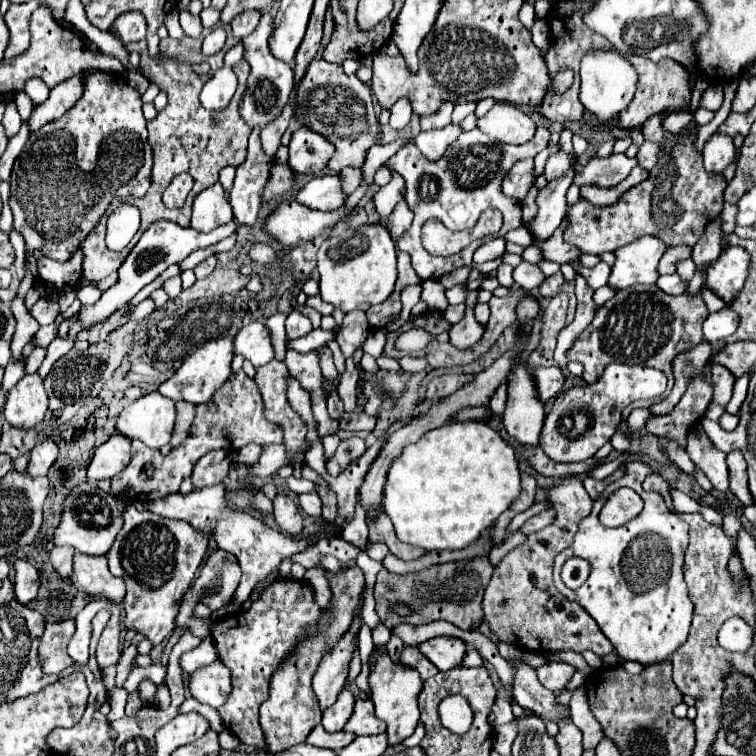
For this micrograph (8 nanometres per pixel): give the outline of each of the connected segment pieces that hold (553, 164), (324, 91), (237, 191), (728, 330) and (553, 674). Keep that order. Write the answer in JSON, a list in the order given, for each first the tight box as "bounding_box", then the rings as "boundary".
[{"bounding_box":[544,152,576,180],"boundary":[[[556,152],[556,154],[552,154],[552,156],[548,158],[544,174],[546,174],[546,178],[548,178],[548,180],[554,180],[554,178],[558,178],[558,176],[566,174],[568,170],[572,170],[572,168],[574,168],[574,164],[576,164],[576,156],[574,156],[574,154]]]},{"bounding_box":[294,58,380,172],"boundary":[[[318,58],[310,62],[304,78],[296,86],[294,120],[300,126],[322,134],[330,144],[334,144],[336,152],[328,162],[328,168],[334,172],[340,172],[346,166],[360,168],[364,164],[368,148],[380,138],[380,126],[372,108],[370,88],[356,76],[346,76],[342,66]]]},{"bounding_box":[230,128,274,226],"boundary":[[[254,128],[250,134],[246,160],[236,168],[234,186],[230,190],[230,204],[234,208],[234,218],[252,226],[260,212],[260,192],[268,180],[268,172],[274,160],[262,152],[260,146],[260,128]]]},{"bounding_box":[704,308,738,342],"boundary":[[[722,308],[714,312],[704,322],[704,340],[706,342],[722,342],[732,336],[738,328],[738,314],[730,308]]]},{"bounding_box":[536,660,576,690],"boundary":[[[552,660],[552,662],[546,662],[542,668],[538,668],[536,674],[538,674],[538,680],[542,682],[542,686],[546,686],[550,690],[564,690],[566,684],[576,674],[576,668],[572,664]]]}]

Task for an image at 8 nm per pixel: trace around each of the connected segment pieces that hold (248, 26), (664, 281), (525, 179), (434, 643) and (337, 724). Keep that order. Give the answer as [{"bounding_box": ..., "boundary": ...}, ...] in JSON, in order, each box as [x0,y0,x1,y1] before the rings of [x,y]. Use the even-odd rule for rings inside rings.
[{"bounding_box":[230,12,260,40],"boundary":[[[244,12],[242,16],[236,16],[236,18],[230,22],[234,38],[242,40],[242,38],[250,36],[250,34],[258,28],[258,22],[260,22],[260,12]]]},{"bounding_box":[656,274,688,296],"boundary":[[[670,274],[670,276],[660,276],[656,286],[666,292],[666,294],[672,294],[672,296],[678,296],[678,294],[684,294],[688,290],[688,282],[684,282],[678,274]]]},{"bounding_box":[502,158,534,200],"boundary":[[[526,158],[514,164],[510,174],[502,182],[502,192],[506,192],[506,196],[514,196],[516,200],[524,200],[532,186],[534,186],[534,160]]]},{"bounding_box":[418,636,466,672],"boundary":[[[444,636],[434,638],[434,640],[426,640],[426,644],[420,644],[418,648],[442,672],[462,666],[462,660],[466,654],[466,644],[462,640],[444,638]]]},{"bounding_box":[322,690,354,732],"boundary":[[[342,690],[336,704],[330,706],[324,716],[322,716],[322,726],[328,730],[328,732],[340,732],[344,728],[344,724],[350,720],[354,712],[354,696],[350,690]]]}]

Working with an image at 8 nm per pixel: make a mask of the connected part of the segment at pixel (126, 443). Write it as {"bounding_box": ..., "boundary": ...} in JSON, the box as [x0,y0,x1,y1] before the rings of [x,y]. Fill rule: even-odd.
{"bounding_box":[88,434,132,482],"boundary":[[[112,434],[108,442],[94,450],[92,462],[88,466],[88,478],[96,482],[112,478],[118,472],[122,472],[122,468],[126,468],[130,460],[132,460],[130,440],[122,434]]]}

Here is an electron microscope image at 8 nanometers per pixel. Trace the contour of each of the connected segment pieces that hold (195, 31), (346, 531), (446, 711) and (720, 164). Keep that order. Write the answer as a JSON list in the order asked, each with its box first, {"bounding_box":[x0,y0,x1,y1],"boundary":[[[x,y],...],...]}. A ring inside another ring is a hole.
[{"bounding_box":[180,12,202,38],"boundary":[[[180,12],[180,24],[182,24],[186,36],[196,38],[196,36],[200,36],[200,32],[202,32],[200,16],[192,16],[192,14],[188,14],[188,12]]]},{"bounding_box":[342,502,368,548],"boundary":[[[358,502],[356,504],[356,516],[342,528],[342,536],[360,548],[364,548],[368,542],[368,526],[366,526],[364,518],[366,518],[366,510]]]},{"bounding_box":[438,694,474,734],"boundary":[[[458,694],[444,698],[440,702],[438,714],[440,714],[442,726],[454,734],[468,732],[472,726],[472,720],[474,720],[474,710],[470,708],[470,702]]]},{"bounding_box":[704,134,736,172],"boundary":[[[714,134],[704,146],[704,168],[708,172],[724,172],[736,158],[736,148],[730,136]]]}]

